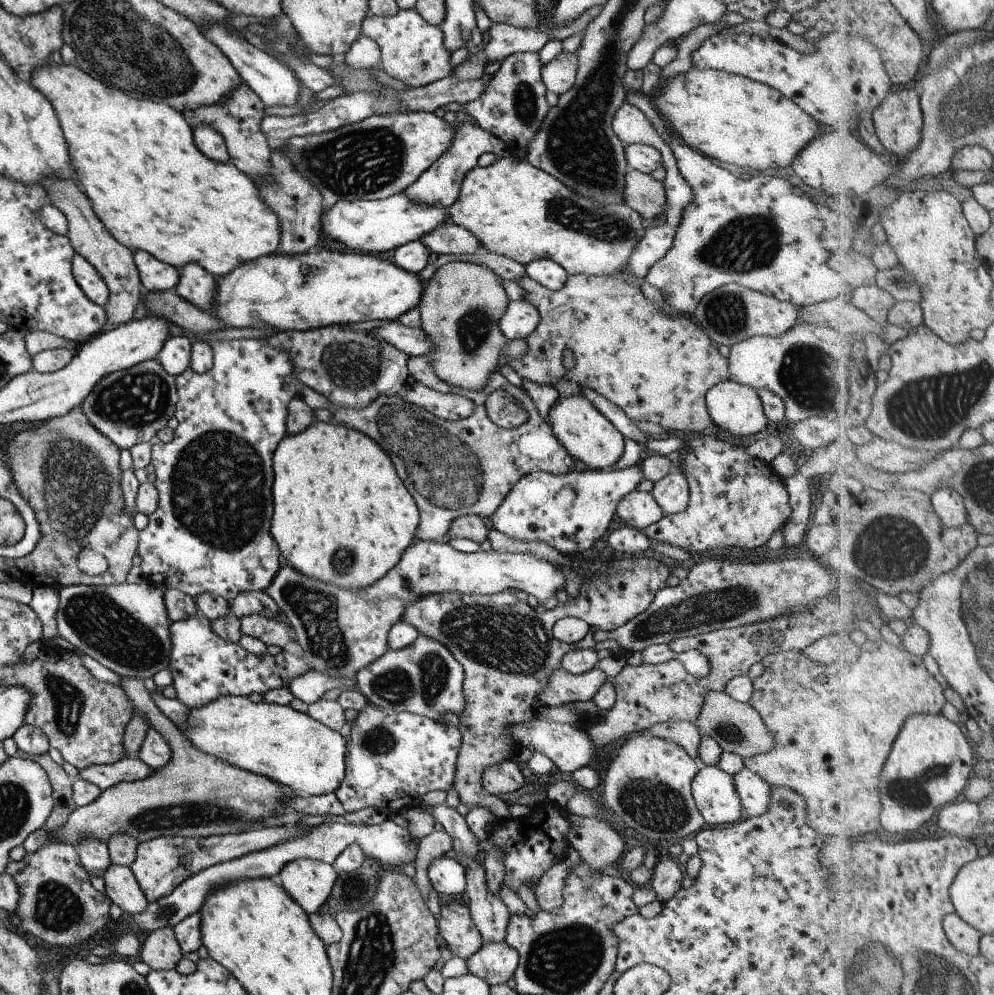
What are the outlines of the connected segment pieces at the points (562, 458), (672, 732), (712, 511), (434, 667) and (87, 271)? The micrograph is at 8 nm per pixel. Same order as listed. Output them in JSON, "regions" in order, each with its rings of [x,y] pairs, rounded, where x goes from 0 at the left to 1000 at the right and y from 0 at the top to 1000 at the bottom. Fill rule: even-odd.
{"regions":[[[[432,357],[411,359],[408,369],[412,372],[412,383],[424,385],[426,388],[441,395],[457,395],[468,397],[477,404],[477,413],[467,421],[447,423],[428,411],[413,407],[399,397],[381,397],[369,408],[362,411],[341,410],[333,421],[334,424],[343,425],[351,430],[362,432],[369,439],[374,440],[383,452],[390,456],[395,465],[399,478],[405,488],[412,494],[418,504],[422,525],[416,537],[416,543],[442,544],[449,542],[449,535],[453,525],[464,518],[474,518],[484,521],[493,520],[498,512],[506,505],[515,488],[524,479],[539,473],[546,473],[553,477],[569,477],[576,473],[576,459],[568,449],[558,440],[554,429],[548,421],[543,419],[539,408],[527,391],[520,390],[512,385],[501,372],[494,373],[489,385],[480,392],[462,390],[444,382],[435,371],[436,361]],[[497,392],[509,392],[528,411],[531,421],[520,430],[507,431],[496,426],[489,417],[487,402],[489,397]]],[[[674,724],[659,727],[651,736],[657,741],[680,746],[700,766],[702,773],[709,770],[700,759],[705,736],[695,725]]],[[[717,433],[715,434],[706,434],[701,436],[690,436],[684,437],[684,441],[688,445],[687,450],[689,451],[689,458],[683,461],[682,468],[680,469],[685,476],[691,480],[692,488],[692,504],[690,510],[683,515],[668,517],[661,525],[650,529],[646,535],[652,541],[654,545],[664,545],[665,547],[677,548],[678,550],[683,550],[684,552],[688,551],[689,555],[715,555],[715,553],[731,553],[731,551],[762,551],[762,549],[768,549],[778,533],[782,533],[788,527],[790,527],[793,519],[795,518],[796,512],[793,508],[793,496],[790,492],[789,484],[787,483],[786,478],[778,472],[775,465],[771,465],[766,461],[754,458],[748,452],[748,449],[736,448],[728,443],[724,443],[718,439]]],[[[421,637],[407,651],[389,652],[377,664],[362,671],[355,680],[356,687],[369,706],[388,715],[407,715],[438,724],[450,715],[461,720],[467,709],[464,668],[447,647],[426,637]]],[[[75,254],[71,260],[71,273],[81,293],[97,307],[105,308],[109,303],[109,289],[100,274],[81,256]]]]}

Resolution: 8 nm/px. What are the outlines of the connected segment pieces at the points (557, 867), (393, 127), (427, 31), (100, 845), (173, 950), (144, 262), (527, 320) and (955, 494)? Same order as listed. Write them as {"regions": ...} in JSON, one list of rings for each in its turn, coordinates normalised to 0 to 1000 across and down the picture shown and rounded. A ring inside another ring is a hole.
{"regions":[[[[574,851],[569,854],[567,865],[555,868],[540,883],[535,892],[538,907],[544,915],[558,915],[565,906],[565,896],[569,876],[582,864],[580,855]]],[[[407,112],[390,116],[373,116],[360,124],[353,124],[336,132],[293,138],[279,150],[291,159],[292,166],[323,194],[324,211],[340,201],[376,202],[401,195],[428,173],[455,145],[457,127],[445,120],[443,114]]],[[[400,9],[392,17],[369,15],[362,24],[362,34],[379,44],[382,50],[381,68],[405,82],[410,87],[425,87],[455,75],[456,67],[452,64],[454,53],[445,45],[445,32],[441,26],[433,25],[415,9]]],[[[86,839],[75,850],[81,870],[90,878],[100,878],[111,869],[107,845],[94,839]]],[[[173,932],[156,934],[141,948],[140,963],[152,976],[174,974],[183,961]]],[[[143,251],[133,252],[143,292],[162,293],[179,284],[180,271]]],[[[530,302],[514,303],[501,324],[501,331],[511,342],[527,341],[542,326],[541,312]]],[[[947,489],[937,499],[940,512],[952,530],[963,532],[973,527],[974,510],[970,498],[961,489]]]]}

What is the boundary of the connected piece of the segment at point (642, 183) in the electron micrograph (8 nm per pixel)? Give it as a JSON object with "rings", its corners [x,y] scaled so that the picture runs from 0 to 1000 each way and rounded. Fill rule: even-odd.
{"rings":[[[632,169],[628,177],[628,203],[633,209],[645,216],[645,219],[659,219],[663,215],[670,213],[670,197],[668,194],[668,185],[659,181],[653,175],[643,173],[642,171]]]}

